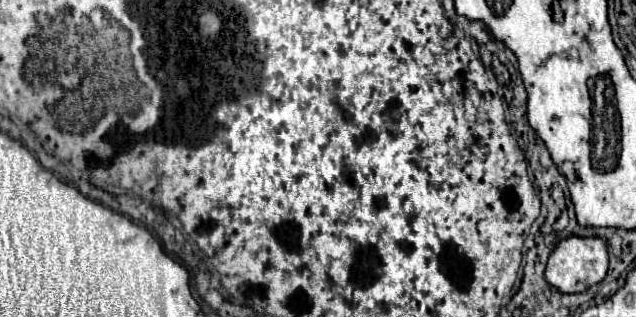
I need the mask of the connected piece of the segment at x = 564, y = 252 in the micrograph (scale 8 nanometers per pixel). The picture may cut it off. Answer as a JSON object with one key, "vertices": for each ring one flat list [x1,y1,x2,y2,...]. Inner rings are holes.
{"vertices":[[567,236,561,238,547,262,545,268,545,278,547,282,551,282,551,286,555,286,559,292,567,292,567,294,575,294,575,292,585,292,591,286,599,284,605,274,607,274,607,266,609,266,609,256,607,256,607,240,593,236,593,238,583,238,583,236]]}

